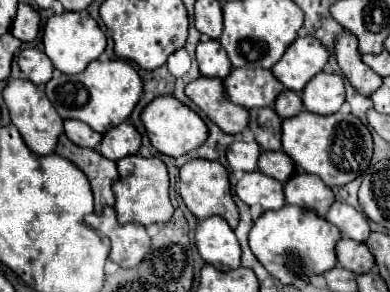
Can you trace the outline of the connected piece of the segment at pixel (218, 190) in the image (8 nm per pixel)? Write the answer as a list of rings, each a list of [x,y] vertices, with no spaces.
[[[189,159],[179,169],[179,195],[197,219],[203,221],[211,215],[219,215],[219,217],[225,217],[227,223],[233,229],[237,227],[239,211],[237,211],[237,205],[235,205],[233,197],[229,197],[231,195],[231,191],[229,191],[229,173],[221,163],[209,163],[209,159]]]

